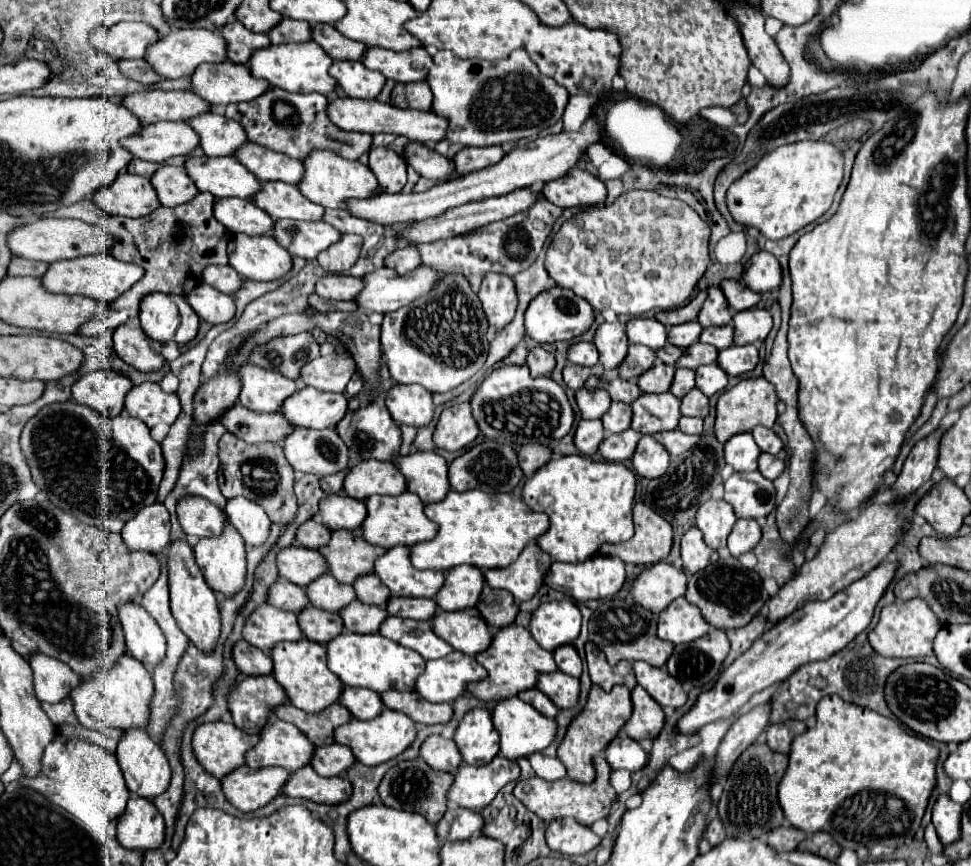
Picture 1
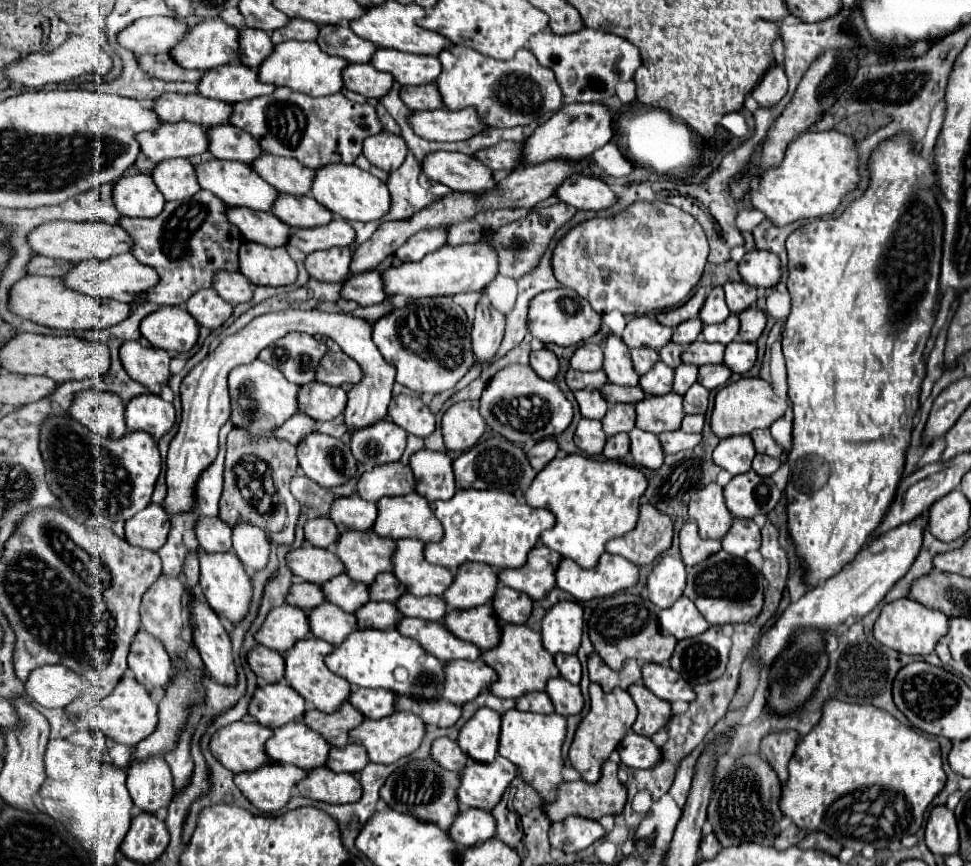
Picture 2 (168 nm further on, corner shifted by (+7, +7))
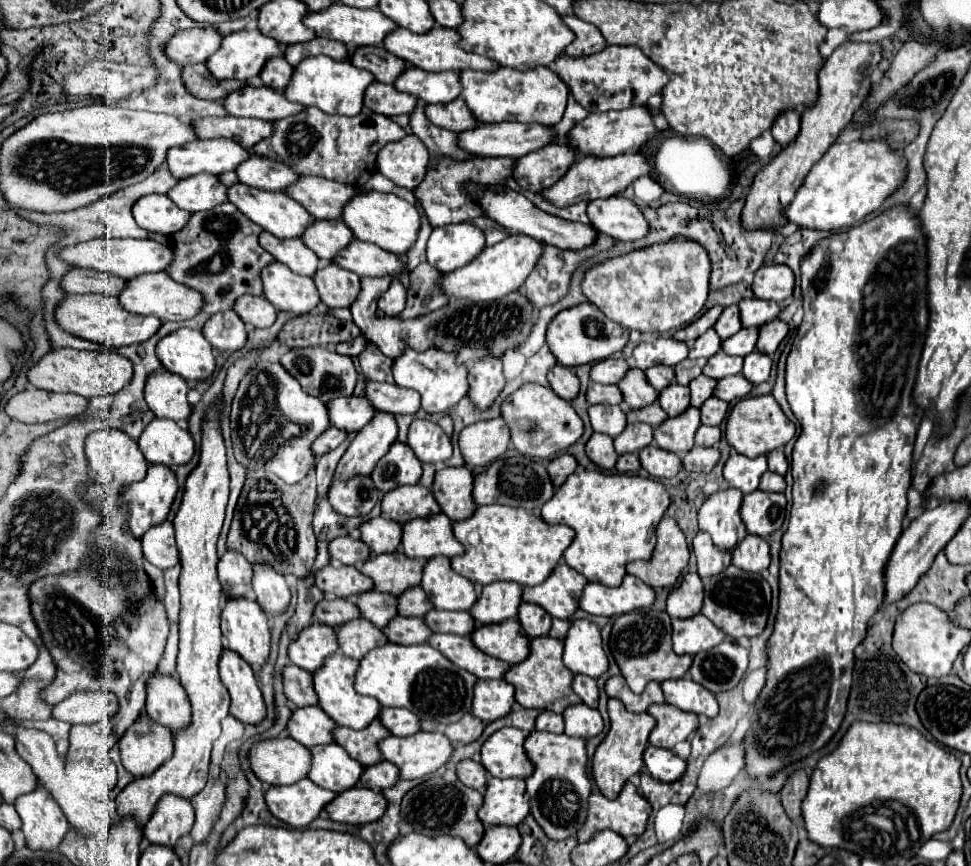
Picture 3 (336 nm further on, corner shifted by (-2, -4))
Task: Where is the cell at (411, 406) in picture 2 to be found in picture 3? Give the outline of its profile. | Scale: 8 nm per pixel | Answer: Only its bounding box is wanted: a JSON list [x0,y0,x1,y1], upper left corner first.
[407,418,451,462]

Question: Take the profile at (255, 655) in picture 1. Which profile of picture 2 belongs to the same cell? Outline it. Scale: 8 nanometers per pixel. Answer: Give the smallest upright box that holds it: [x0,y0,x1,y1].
[248,645,286,683]

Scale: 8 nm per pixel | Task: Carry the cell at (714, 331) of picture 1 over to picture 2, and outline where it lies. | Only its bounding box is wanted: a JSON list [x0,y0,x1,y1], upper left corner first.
[702,315,740,345]

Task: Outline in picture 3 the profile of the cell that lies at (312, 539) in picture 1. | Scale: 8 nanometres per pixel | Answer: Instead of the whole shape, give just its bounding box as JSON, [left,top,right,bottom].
[329,536,371,566]

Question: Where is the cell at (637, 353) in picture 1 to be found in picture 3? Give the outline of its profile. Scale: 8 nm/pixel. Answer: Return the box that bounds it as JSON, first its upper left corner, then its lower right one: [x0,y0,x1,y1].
[645,364,675,392]

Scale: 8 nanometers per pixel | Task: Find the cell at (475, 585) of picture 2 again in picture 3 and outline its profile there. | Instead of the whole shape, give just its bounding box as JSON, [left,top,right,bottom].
[469,582,521,624]

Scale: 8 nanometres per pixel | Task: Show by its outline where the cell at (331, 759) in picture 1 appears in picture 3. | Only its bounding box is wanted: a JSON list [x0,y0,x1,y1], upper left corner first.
[357,760,399,790]

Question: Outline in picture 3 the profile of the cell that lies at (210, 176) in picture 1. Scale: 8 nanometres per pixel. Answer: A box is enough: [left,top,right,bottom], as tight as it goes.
[227,182,311,238]

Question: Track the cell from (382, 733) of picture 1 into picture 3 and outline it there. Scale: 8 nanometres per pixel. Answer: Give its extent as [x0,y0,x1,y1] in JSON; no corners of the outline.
[379,732,453,780]

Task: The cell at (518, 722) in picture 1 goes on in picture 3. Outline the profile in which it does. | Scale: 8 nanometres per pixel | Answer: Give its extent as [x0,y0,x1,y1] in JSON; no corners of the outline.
[523,730,591,840]

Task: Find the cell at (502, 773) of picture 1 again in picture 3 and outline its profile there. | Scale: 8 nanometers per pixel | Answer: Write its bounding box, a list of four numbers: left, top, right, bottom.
[477,778,529,826]

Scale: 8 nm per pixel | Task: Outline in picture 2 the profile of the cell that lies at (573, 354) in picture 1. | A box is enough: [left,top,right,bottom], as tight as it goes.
[570,343,602,371]

